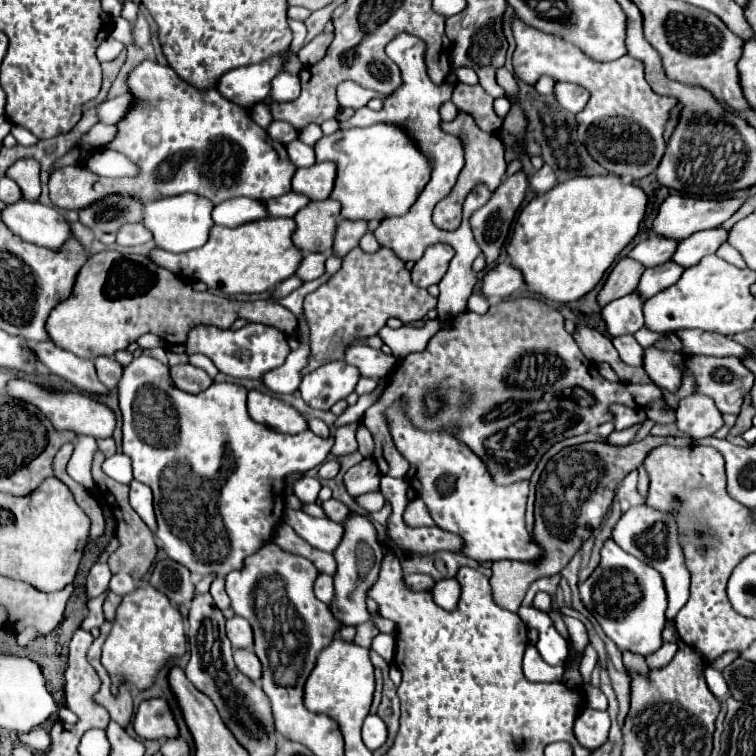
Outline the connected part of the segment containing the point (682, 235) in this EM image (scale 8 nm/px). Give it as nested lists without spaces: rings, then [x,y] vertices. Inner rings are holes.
[[[671,195],[667,197],[661,207],[659,213],[653,221],[651,231],[659,237],[673,237],[673,241],[683,241],[689,235],[697,233],[697,231],[705,231],[705,229],[713,229],[719,227],[725,219],[729,219],[739,207],[741,207],[741,199],[723,199],[723,201],[705,201],[705,199],[691,199],[691,197],[681,197],[681,195]]]

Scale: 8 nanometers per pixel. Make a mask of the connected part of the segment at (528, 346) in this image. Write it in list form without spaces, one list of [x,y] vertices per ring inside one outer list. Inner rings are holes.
[[[509,299],[497,301],[489,307],[485,315],[477,315],[471,311],[463,311],[449,321],[447,329],[441,329],[421,353],[411,353],[399,361],[397,369],[389,377],[389,385],[385,387],[383,399],[369,407],[363,415],[363,423],[369,427],[375,439],[375,461],[383,475],[389,477],[405,477],[409,471],[409,461],[397,451],[391,431],[385,419],[385,411],[395,405],[403,403],[407,419],[421,431],[447,431],[455,435],[461,443],[465,443],[481,461],[485,461],[489,475],[499,485],[511,485],[517,481],[527,481],[539,459],[555,445],[567,437],[581,435],[605,421],[611,419],[607,407],[611,403],[623,403],[633,409],[643,409],[647,403],[657,401],[663,397],[661,389],[653,383],[609,383],[603,379],[595,363],[589,361],[581,349],[577,347],[575,339],[565,331],[565,319],[559,311],[547,307],[539,299]],[[441,389],[447,407],[447,413],[435,417],[437,429],[421,427],[421,397],[431,391]]]

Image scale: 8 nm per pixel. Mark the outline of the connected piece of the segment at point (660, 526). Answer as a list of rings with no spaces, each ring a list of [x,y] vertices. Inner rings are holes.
[[[645,503],[637,505],[637,507],[629,509],[619,519],[619,523],[613,527],[611,539],[617,541],[617,545],[621,549],[625,549],[627,553],[639,557],[647,565],[653,565],[653,569],[657,569],[661,573],[661,577],[665,581],[667,597],[669,597],[667,619],[675,619],[679,609],[689,599],[689,571],[685,569],[685,563],[683,563],[683,553],[681,553],[681,547],[677,543],[677,527],[671,521],[671,515],[661,513],[657,509],[651,509]]]

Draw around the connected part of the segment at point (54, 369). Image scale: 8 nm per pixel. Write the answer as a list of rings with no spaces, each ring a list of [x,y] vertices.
[[[43,341],[37,345],[37,357],[39,361],[53,373],[75,385],[77,389],[83,389],[87,393],[95,395],[109,395],[105,385],[101,385],[97,371],[93,369],[93,361],[81,359],[65,349],[55,347],[51,341]]]

